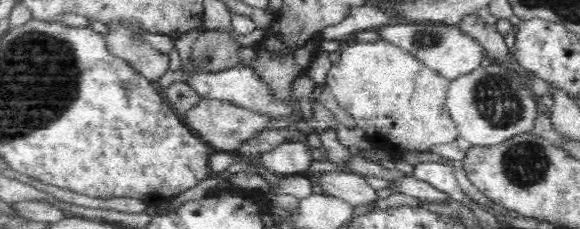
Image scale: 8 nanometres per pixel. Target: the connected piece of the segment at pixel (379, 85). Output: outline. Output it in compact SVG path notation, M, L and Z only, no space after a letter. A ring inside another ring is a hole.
M352 41L349 47L341 50L341 59L332 65L325 85L331 88L338 104L355 120L356 127L365 132L366 139L384 151L393 146L409 151L429 151L440 143L451 143L458 136L456 126L446 109L446 94L451 80L437 74L434 69L424 65L423 61L411 53L401 50L391 42L377 41L358 43Z

